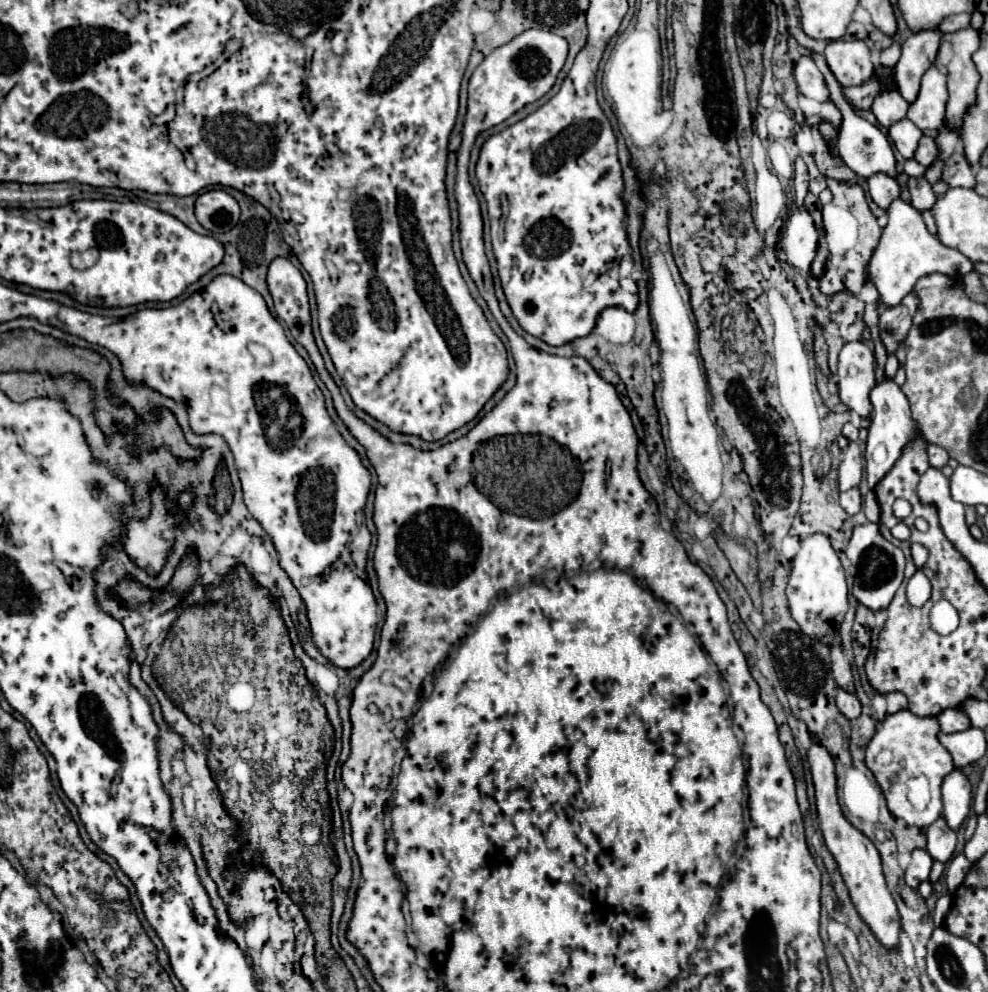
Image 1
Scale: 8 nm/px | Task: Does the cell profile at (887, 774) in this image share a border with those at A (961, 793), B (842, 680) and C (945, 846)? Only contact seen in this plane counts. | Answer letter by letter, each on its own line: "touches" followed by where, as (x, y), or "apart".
A: touches (940, 790)
B: apart
C: touches (934, 820)

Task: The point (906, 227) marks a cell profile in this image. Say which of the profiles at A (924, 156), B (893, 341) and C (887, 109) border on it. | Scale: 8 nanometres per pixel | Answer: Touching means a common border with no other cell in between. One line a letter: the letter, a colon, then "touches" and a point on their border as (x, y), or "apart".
A: apart
B: touches (897, 304)
C: apart

